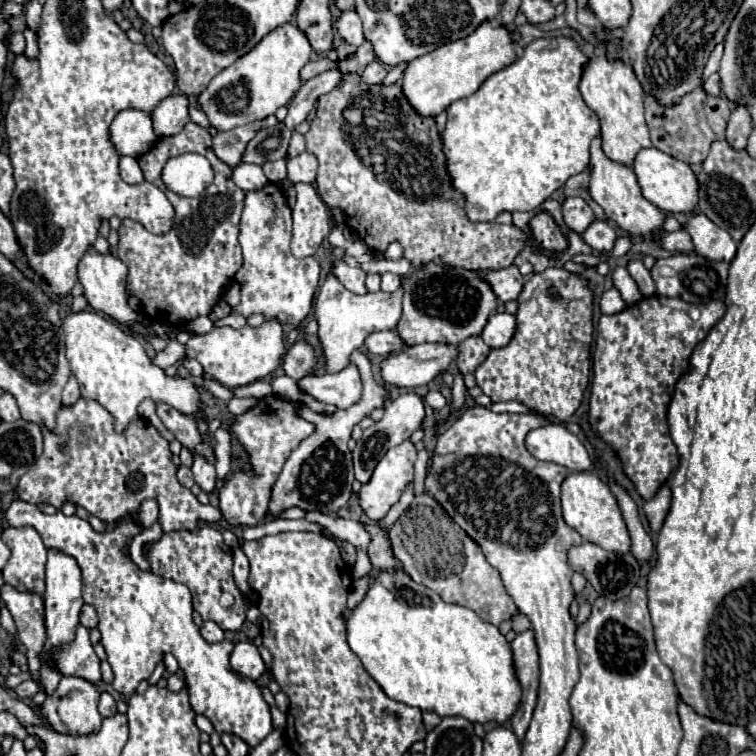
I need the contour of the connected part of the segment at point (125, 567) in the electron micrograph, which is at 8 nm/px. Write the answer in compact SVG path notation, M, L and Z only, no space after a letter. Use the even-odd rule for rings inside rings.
M13 500L5 512L5 518L9 526L15 528L33 526L41 534L47 548L55 548L77 560L83 574L83 600L97 610L97 628L115 674L113 688L117 692L131 696L139 682L153 674L155 666L163 660L163 654L171 650L179 662L179 668L185 672L185 684L193 710L207 716L215 732L235 734L251 748L265 740L265 736L273 730L271 712L255 680L243 678L231 670L229 658L235 642L223 640L209 644L191 620L193 606L189 588L185 584L159 578L153 572L141 572L127 556L121 554L123 544L139 532L135 520L121 520L113 530L97 534L89 522L77 516L65 516L61 512L49 516L35 504L23 500ZM143 626L147 626L147 630L143 630Z

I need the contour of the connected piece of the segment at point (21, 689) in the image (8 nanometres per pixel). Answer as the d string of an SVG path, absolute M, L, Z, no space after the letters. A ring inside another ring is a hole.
M25 680L15 688L15 692L19 698L33 698L39 692L39 686L35 680Z

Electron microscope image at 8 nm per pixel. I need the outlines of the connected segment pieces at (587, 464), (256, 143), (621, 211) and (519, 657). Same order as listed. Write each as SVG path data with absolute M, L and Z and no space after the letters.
M547 424L527 434L527 448L535 458L561 464L571 472L591 470L593 462L581 440L563 424Z
M279 122L275 128L267 128L257 132L257 136L247 144L241 162L251 162L251 164L263 164L269 160L281 160L287 154L291 140L291 130Z
M599 136L591 142L589 174L591 174L591 184L589 184L591 198L605 210L607 220L615 222L629 236L637 236L637 238L645 238L645 240L657 240L657 242L665 236L665 230L661 228L663 222L665 222L665 214L655 204L651 204L649 200L643 198L641 186L639 186L637 176L635 176L635 172L631 168L621 166L617 162L611 162L603 154Z
M525 630L517 634L517 638L511 642L511 650L515 658L517 678L523 686L523 700L517 714L511 720L511 728L515 736L521 740L531 722L531 714L537 702L537 688L539 688L539 654L537 654L533 630Z

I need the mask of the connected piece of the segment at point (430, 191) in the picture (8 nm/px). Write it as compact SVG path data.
M345 74L343 76L343 82L323 94L319 100L317 100L317 114L315 118L311 120L311 128L309 132L305 134L305 142L307 142L307 152L313 152L319 160L319 172L317 172L317 192L319 196L323 198L323 202L329 206L329 208L339 208L343 210L343 216L345 216L345 224L373 250L377 252L385 252L387 244L391 240L399 240L405 248L403 256L407 260L411 260L413 266L421 266L423 262L441 262L447 264L447 266L457 266L457 268L467 268L467 270L479 270L479 272L487 272L487 270L501 270L501 268L507 268L513 264L515 256L525 248L525 242L527 242L527 234L517 228L515 224L497 224L497 222L471 222L465 214L465 196L451 184L451 174L447 170L447 158L445 158L445 152L443 152L443 140L441 140L441 134L435 126L435 118L433 116L421 116L417 110L413 110L413 106L409 104L409 100L405 98L403 90L401 90L401 84L391 84L391 86L383 86L383 84L375 84L375 86L369 86L361 80L359 74Z

